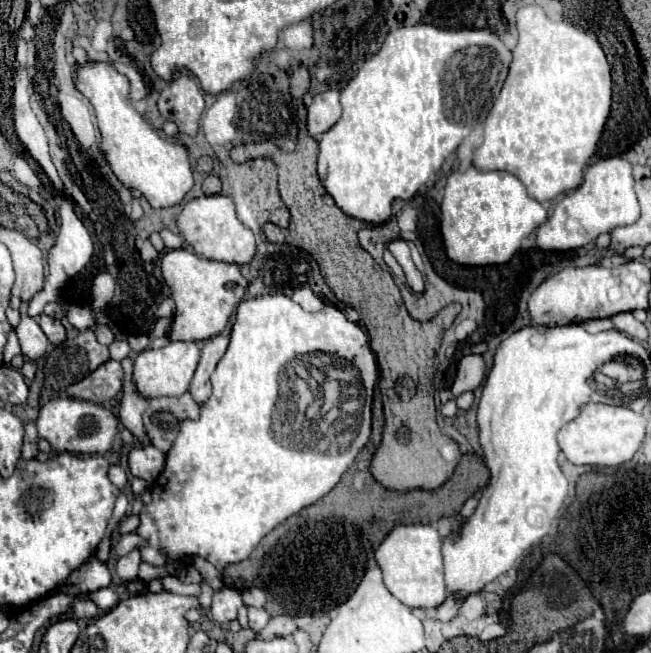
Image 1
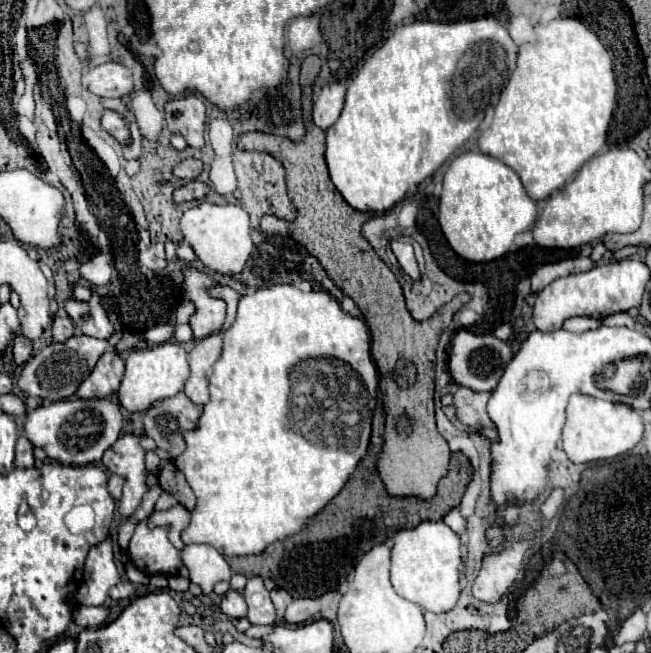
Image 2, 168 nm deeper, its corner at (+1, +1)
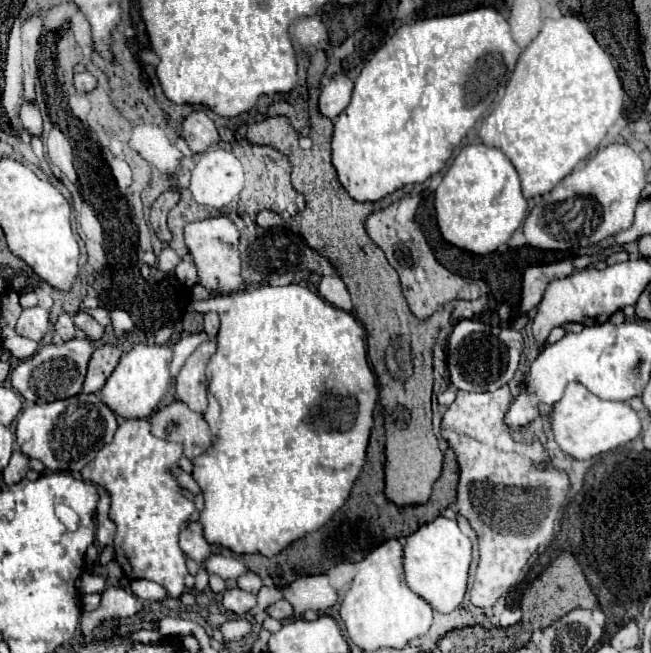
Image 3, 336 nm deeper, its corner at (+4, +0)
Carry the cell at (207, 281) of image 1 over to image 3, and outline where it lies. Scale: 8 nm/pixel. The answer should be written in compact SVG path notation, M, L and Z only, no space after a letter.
M208 313L204 315L204 331L208 335L216 335L220 329L220 317L216 313Z

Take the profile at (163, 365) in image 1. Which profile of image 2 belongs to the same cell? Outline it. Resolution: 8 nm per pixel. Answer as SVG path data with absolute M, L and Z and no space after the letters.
M163 342L145 350L133 350L125 360L125 376L117 390L119 404L129 412L143 412L153 402L171 398L183 390L183 384L189 376L187 350L177 342Z

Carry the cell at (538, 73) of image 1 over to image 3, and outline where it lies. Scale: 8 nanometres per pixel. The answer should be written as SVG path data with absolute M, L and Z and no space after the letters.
M574 15L546 19L538 37L522 51L498 109L484 119L480 127L480 141L488 147L500 149L512 161L520 175L524 197L532 199L552 191L552 187L556 187L564 175L568 175L580 161L596 151L608 129L622 115L625 95L613 60L596 43L584 21Z

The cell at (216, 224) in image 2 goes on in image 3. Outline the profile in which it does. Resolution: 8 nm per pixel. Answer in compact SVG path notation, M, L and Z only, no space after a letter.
M218 215L218 217L206 217L202 221L192 221L184 227L184 239L188 245L188 251L194 257L200 283L214 293L234 293L240 289L242 275L240 275L240 257L238 257L238 245L240 245L240 231L234 225L232 219Z

